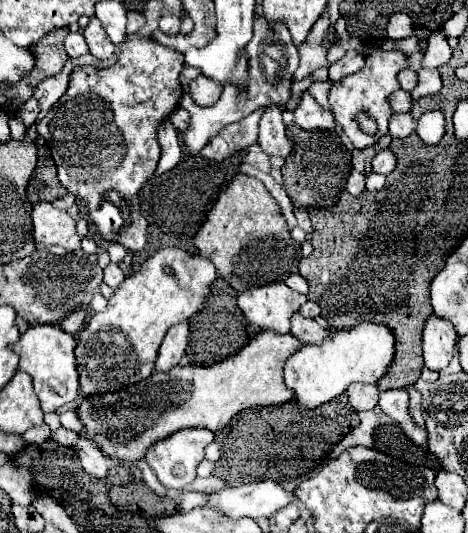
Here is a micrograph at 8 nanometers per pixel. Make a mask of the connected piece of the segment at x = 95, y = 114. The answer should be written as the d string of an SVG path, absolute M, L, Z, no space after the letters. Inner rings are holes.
M130 38L120 44L118 60L114 66L76 68L76 72L72 72L66 96L62 96L36 126L38 134L48 142L52 150L52 156L58 166L60 184L88 206L90 218L98 226L104 240L120 242L124 248L128 248L128 252L138 252L146 244L148 224L140 212L136 194L142 188L142 184L154 174L156 164L160 160L158 126L170 118L170 114L176 110L182 98L182 86L178 82L182 66L184 66L182 52L158 44L154 38ZM108 190L124 194L124 198L130 202L130 208L120 210L116 204L108 202L104 198Z

